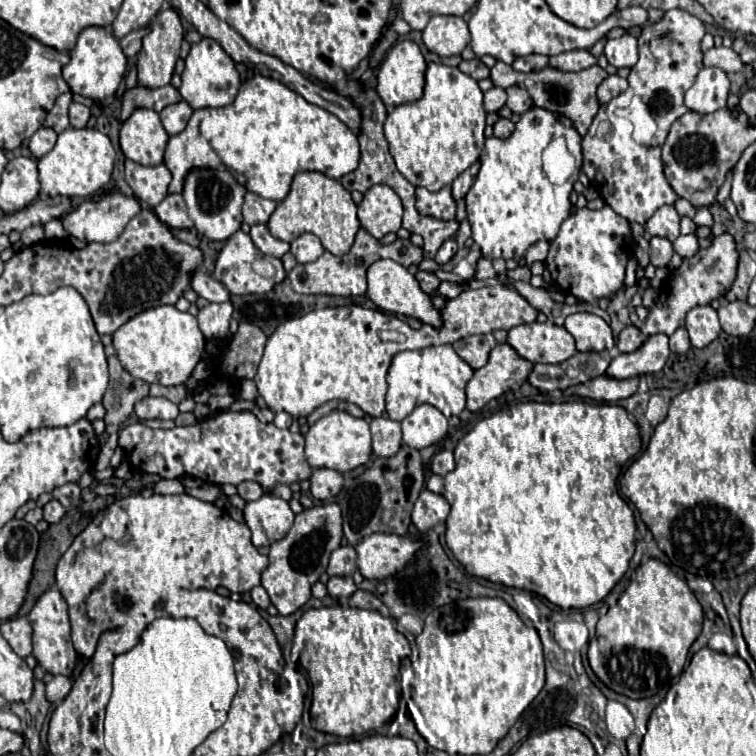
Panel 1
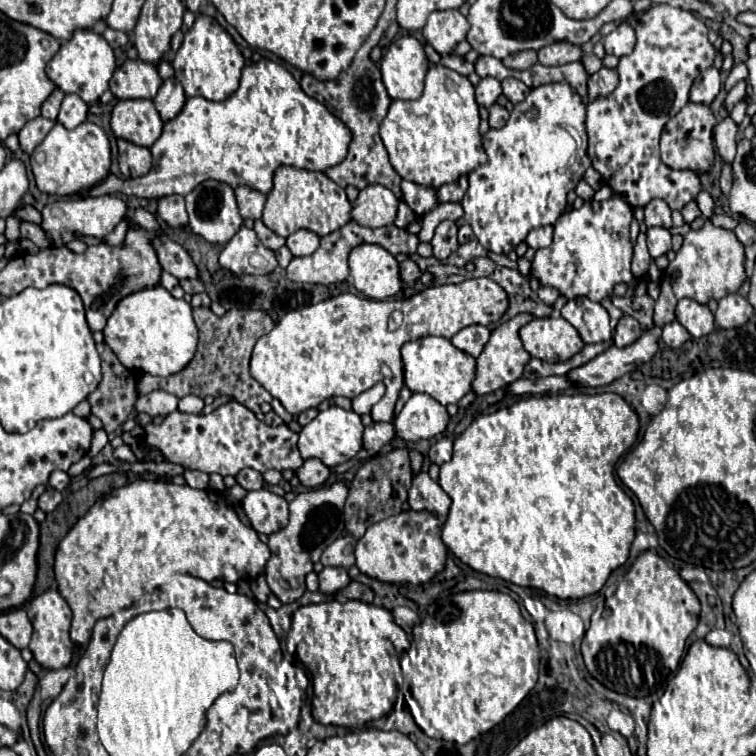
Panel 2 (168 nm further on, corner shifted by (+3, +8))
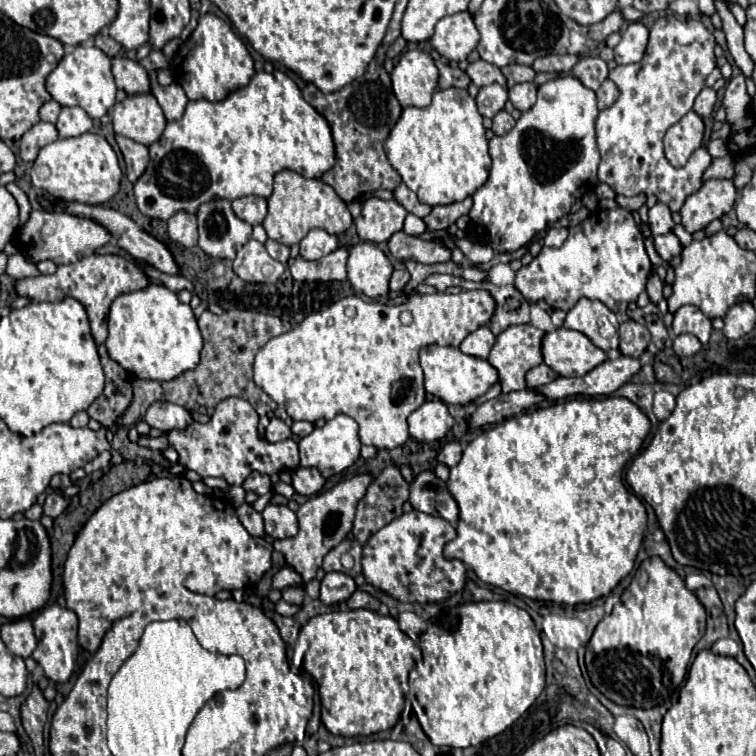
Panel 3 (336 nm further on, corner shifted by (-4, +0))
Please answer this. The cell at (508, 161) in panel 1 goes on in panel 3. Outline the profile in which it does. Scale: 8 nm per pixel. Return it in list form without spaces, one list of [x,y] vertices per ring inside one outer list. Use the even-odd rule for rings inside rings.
[[[558,76],[538,88],[536,104],[520,116],[516,126],[508,134],[494,136],[490,140],[490,176],[486,184],[472,194],[474,206],[468,214],[470,222],[478,224],[478,242],[488,244],[496,252],[514,252],[544,232],[548,222],[554,222],[570,212],[570,206],[588,190],[588,182],[598,182],[596,170],[600,164],[600,152],[594,132],[596,116],[596,94],[576,76]]]

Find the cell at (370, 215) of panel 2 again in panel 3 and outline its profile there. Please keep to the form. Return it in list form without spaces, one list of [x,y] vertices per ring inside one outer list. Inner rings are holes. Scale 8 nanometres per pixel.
[[[368,198],[362,206],[362,214],[354,220],[360,240],[366,242],[388,242],[394,232],[404,226],[406,210],[396,200]]]

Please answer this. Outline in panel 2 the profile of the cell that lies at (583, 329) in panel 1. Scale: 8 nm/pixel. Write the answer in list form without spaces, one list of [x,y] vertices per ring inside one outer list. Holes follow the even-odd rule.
[[[573,298],[561,308],[561,316],[579,332],[583,342],[612,342],[613,329],[607,310],[589,298]]]

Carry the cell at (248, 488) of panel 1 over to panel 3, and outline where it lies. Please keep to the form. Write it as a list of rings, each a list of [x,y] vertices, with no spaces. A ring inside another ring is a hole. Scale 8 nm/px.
[[[252,472],[246,480],[244,480],[244,490],[246,492],[256,492],[256,494],[268,494],[272,490],[272,482],[268,474],[260,474],[260,472]]]

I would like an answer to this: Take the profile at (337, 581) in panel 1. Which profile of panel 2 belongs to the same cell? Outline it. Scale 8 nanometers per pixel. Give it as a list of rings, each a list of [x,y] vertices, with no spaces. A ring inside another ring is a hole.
[[[323,568],[319,572],[319,590],[325,594],[335,594],[343,590],[351,582],[349,574],[345,568]]]

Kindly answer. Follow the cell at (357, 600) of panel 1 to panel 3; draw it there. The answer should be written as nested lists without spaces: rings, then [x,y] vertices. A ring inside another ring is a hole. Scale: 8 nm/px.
[[[356,590],[350,600],[348,600],[348,608],[368,608],[368,610],[378,610],[380,602],[376,598],[372,598],[368,592]]]

